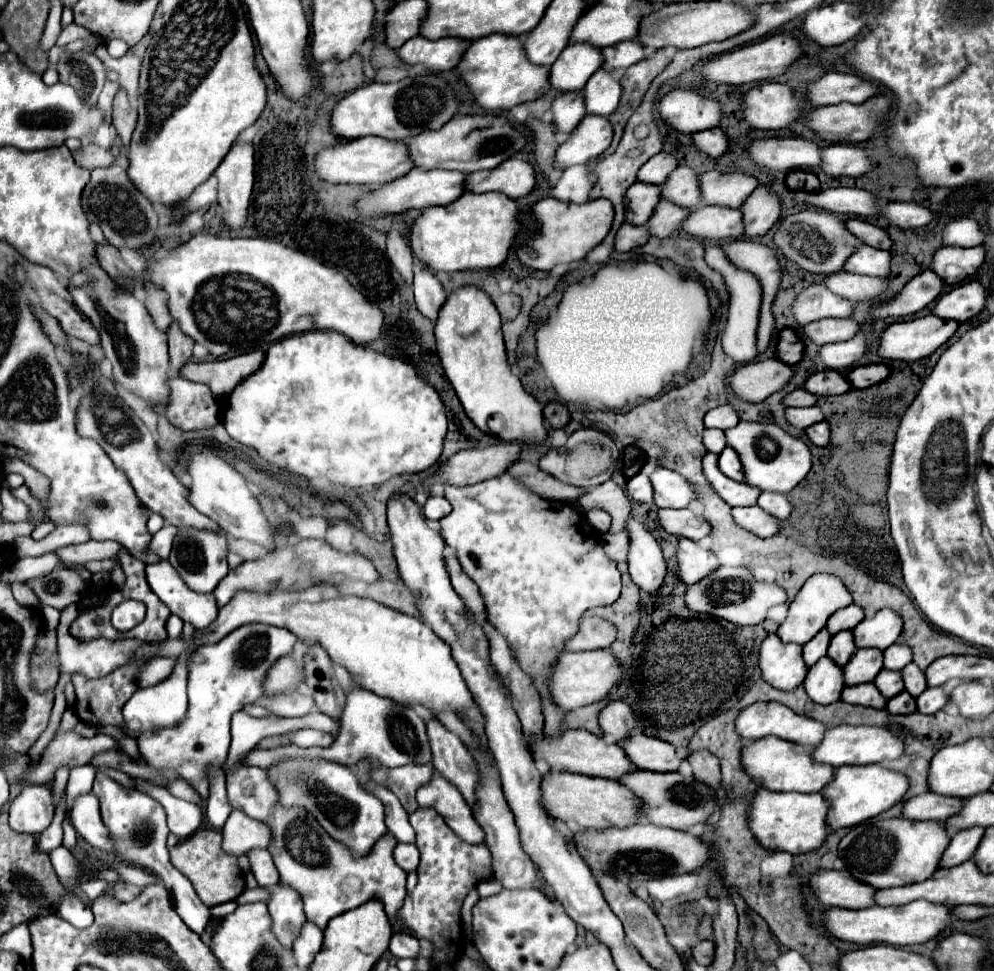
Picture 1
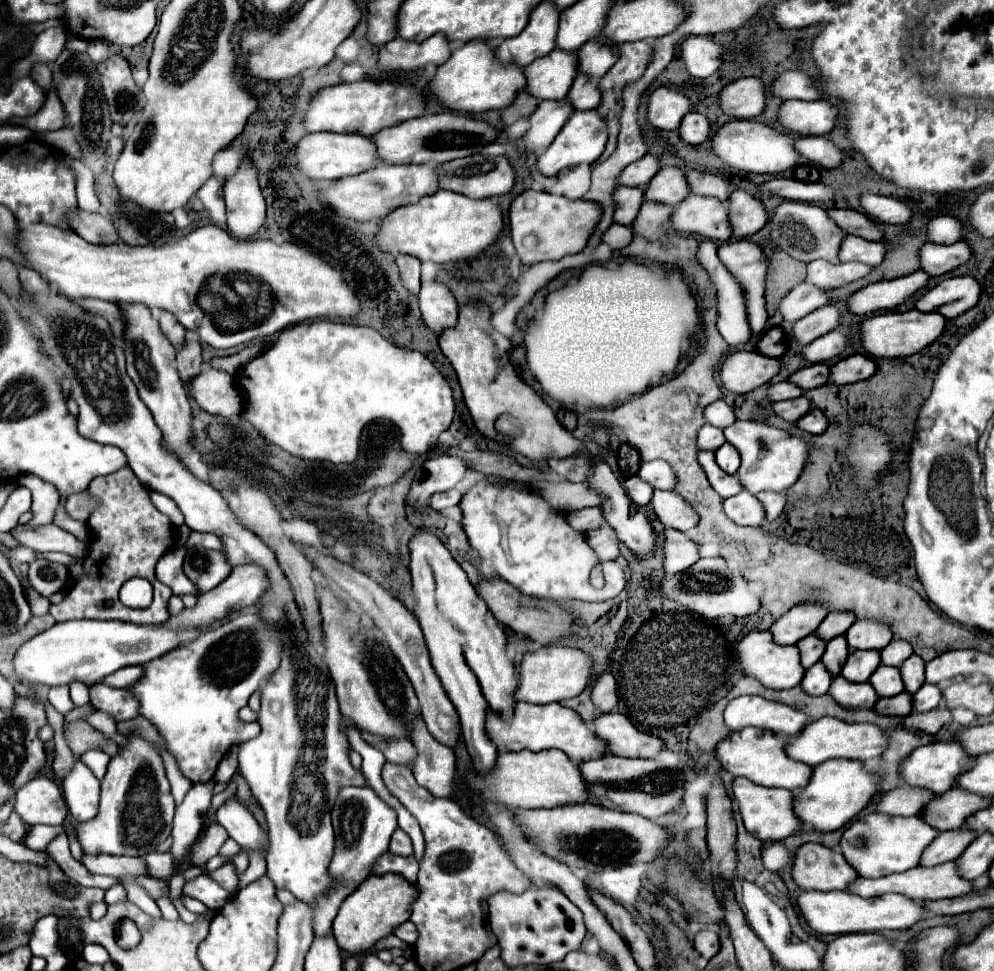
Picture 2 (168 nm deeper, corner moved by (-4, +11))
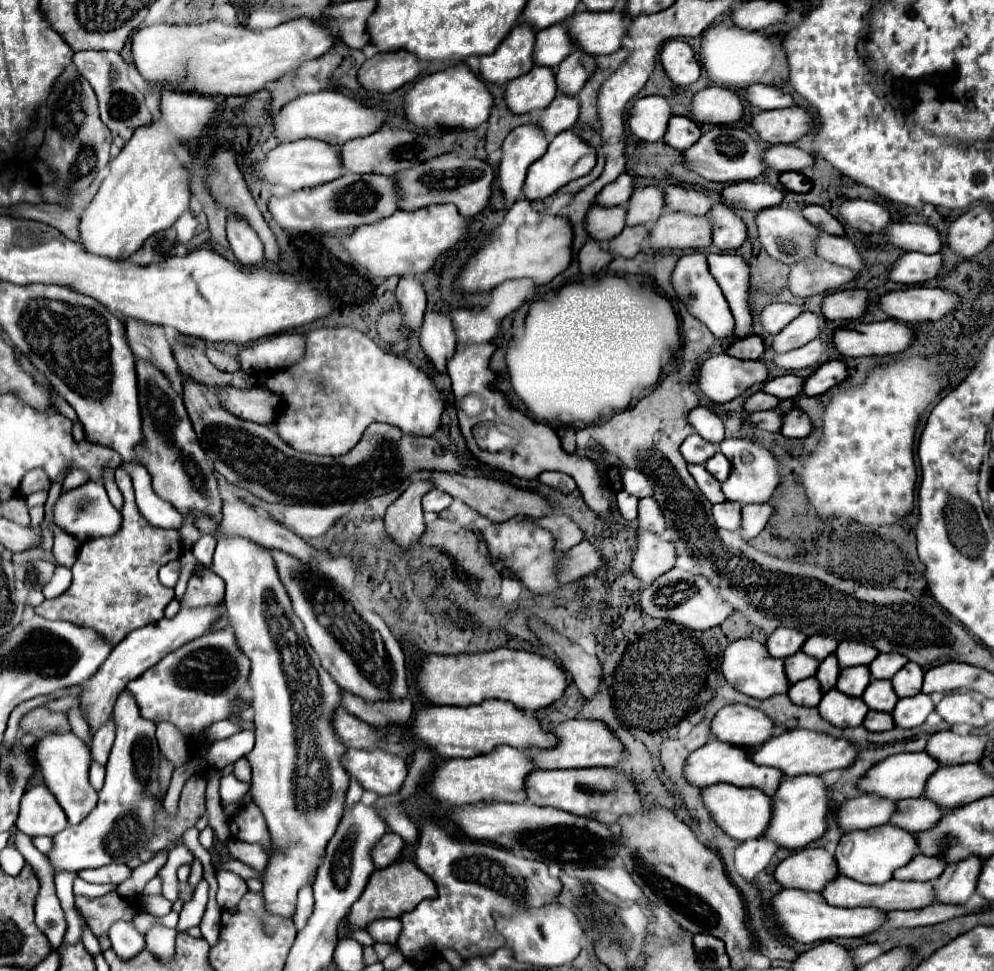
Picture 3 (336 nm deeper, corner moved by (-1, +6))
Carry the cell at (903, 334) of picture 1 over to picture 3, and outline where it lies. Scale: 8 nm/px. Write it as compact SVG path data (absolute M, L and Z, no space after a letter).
M893 320L873 324L857 322L855 326L843 326L833 332L833 346L845 358L897 354L911 342L913 332L905 324Z

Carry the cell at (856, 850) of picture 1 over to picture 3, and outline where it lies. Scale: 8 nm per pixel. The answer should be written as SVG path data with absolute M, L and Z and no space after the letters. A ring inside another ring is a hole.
M883 824L883 826L875 826L873 830L857 830L853 834L843 834L835 852L835 860L839 874L863 884L881 884L891 880L897 868L909 864L915 852L917 852L917 842L913 842L913 834L895 828L891 824ZM847 846L851 846L849 854L847 854Z

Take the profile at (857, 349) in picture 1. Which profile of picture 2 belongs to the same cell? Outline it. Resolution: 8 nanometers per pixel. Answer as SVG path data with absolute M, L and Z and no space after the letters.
M834 329L830 333L818 337L810 345L806 345L802 353L808 363L824 363L824 361L830 361L830 359L842 355L846 345L848 345L848 337L840 329Z

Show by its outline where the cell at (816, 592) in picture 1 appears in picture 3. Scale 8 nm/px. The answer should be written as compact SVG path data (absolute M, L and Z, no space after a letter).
M777 628L767 638L767 650L773 658L787 658L787 656L793 656L795 652L799 652L803 642L805 642L805 636L799 630Z

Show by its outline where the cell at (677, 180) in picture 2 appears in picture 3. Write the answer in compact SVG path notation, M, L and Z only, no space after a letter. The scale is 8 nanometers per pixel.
M645 186L631 194L627 202L627 226L653 224L665 212L665 200L661 198L661 188Z

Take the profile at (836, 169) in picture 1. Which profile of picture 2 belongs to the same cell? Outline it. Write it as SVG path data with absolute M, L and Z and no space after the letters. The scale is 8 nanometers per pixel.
M798 137L796 149L800 149L802 159L824 169L834 169L844 161L844 151L824 137Z

